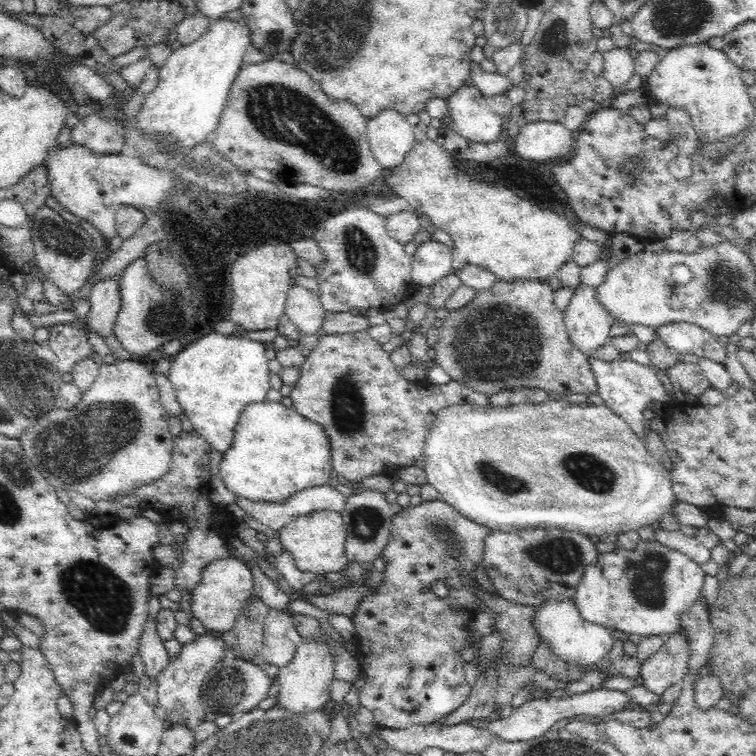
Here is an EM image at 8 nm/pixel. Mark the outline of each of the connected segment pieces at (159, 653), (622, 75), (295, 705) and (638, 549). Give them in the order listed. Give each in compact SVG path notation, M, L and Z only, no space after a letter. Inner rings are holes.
M147 618L140 638L139 655L145 664L145 673L155 677L169 664L171 656L164 647L164 641L156 631L156 621Z
M616 48L605 52L603 77L620 92L635 75L635 60L628 53L629 48Z
M312 640L304 642L297 648L290 664L280 668L277 672L279 693L276 699L277 705L297 714L312 714L325 708L324 702L330 700L329 687L332 682L332 659L326 644L314 644Z
M656 538L651 541L638 539L632 549L616 545L613 550L600 553L594 564L588 564L571 598L582 618L589 623L642 637L662 636L680 630L682 613L700 596L704 579L701 566L686 554L664 546Z

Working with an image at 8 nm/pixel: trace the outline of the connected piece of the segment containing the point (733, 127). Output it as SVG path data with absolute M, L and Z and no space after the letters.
M707 42L682 45L670 49L647 77L650 94L654 100L682 106L694 120L696 132L703 140L718 140L720 136L734 136L749 127L755 117L752 99L742 81L743 69L738 68L723 49L711 47Z

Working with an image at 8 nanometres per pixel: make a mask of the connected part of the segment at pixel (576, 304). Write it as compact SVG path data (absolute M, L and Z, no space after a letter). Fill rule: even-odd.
M590 288L580 290L563 314L570 345L586 357L592 357L595 351L610 341L613 323L598 302L597 293Z

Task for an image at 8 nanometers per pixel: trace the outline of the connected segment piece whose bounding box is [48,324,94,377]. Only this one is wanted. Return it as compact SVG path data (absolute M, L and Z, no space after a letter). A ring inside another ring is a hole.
M66 324L50 326L51 336L48 349L54 353L58 374L71 372L74 363L88 358L91 352L94 352L88 339L76 329Z

